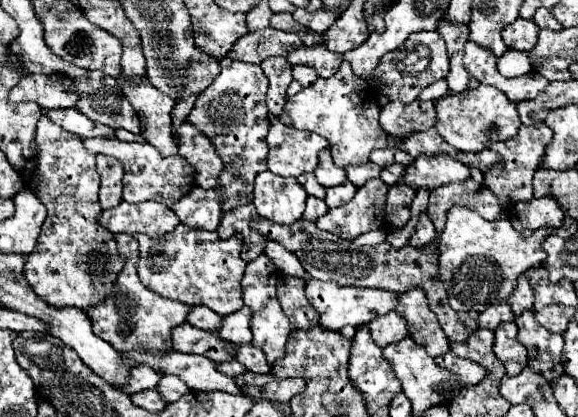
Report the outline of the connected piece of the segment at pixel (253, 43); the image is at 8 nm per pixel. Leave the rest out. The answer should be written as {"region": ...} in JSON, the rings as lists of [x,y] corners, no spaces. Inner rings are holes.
{"region":[[[268,26],[264,30],[248,32],[246,36],[242,36],[232,46],[228,56],[234,60],[250,62],[250,64],[260,64],[262,60],[266,60],[270,56],[284,56],[286,58],[292,50],[302,48],[302,46],[304,44],[298,38],[298,34],[282,32],[282,30]]]}

